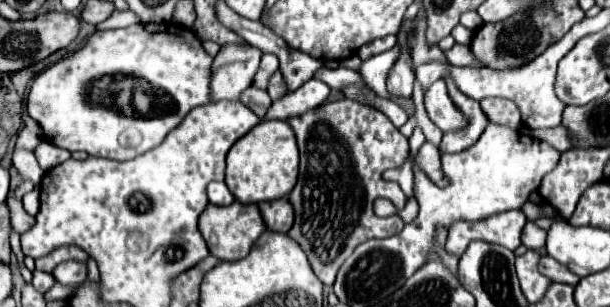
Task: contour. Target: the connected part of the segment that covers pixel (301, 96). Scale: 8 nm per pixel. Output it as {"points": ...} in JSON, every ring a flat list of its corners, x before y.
{"points":[[309,79,299,89,289,91,281,99,273,101,265,119,281,119,287,121,289,117,299,117,309,109,323,105,329,97,329,87,319,79]]}

